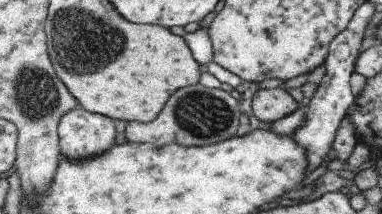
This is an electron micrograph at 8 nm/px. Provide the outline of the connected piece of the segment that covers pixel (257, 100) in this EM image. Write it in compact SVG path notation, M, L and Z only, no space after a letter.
M279 88L256 89L252 96L252 113L257 121L273 123L297 109L297 104L289 94Z

